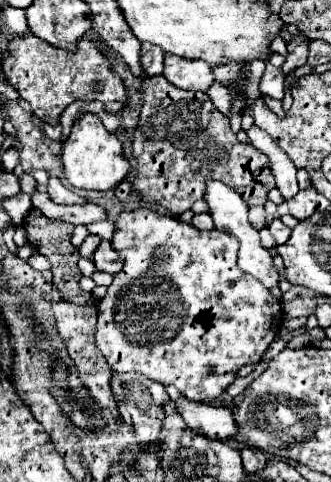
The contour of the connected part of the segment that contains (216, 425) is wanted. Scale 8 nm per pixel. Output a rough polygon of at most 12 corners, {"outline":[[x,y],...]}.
{"outline":[[188,399],[176,405],[188,427],[208,439],[238,435],[230,407]]}

